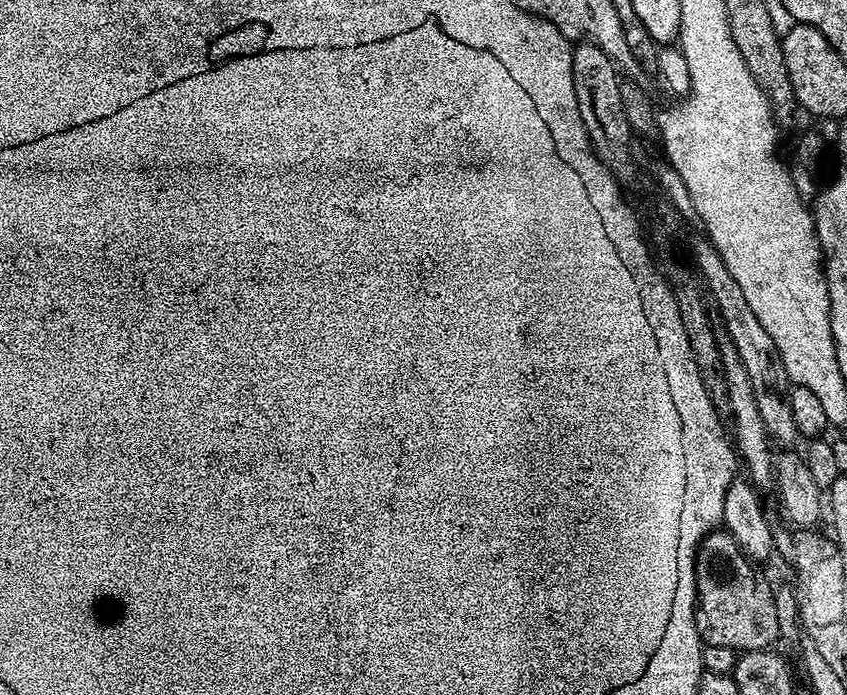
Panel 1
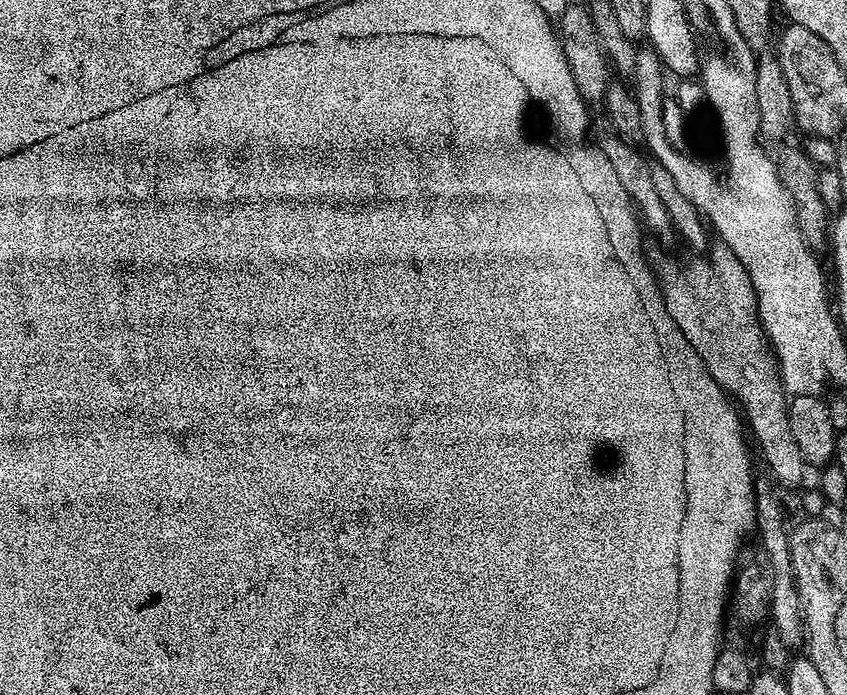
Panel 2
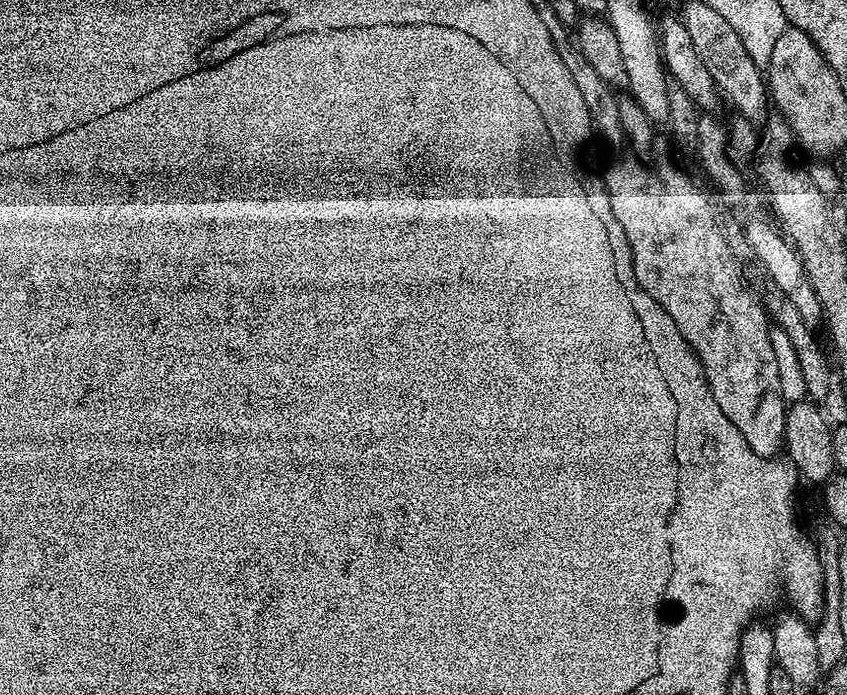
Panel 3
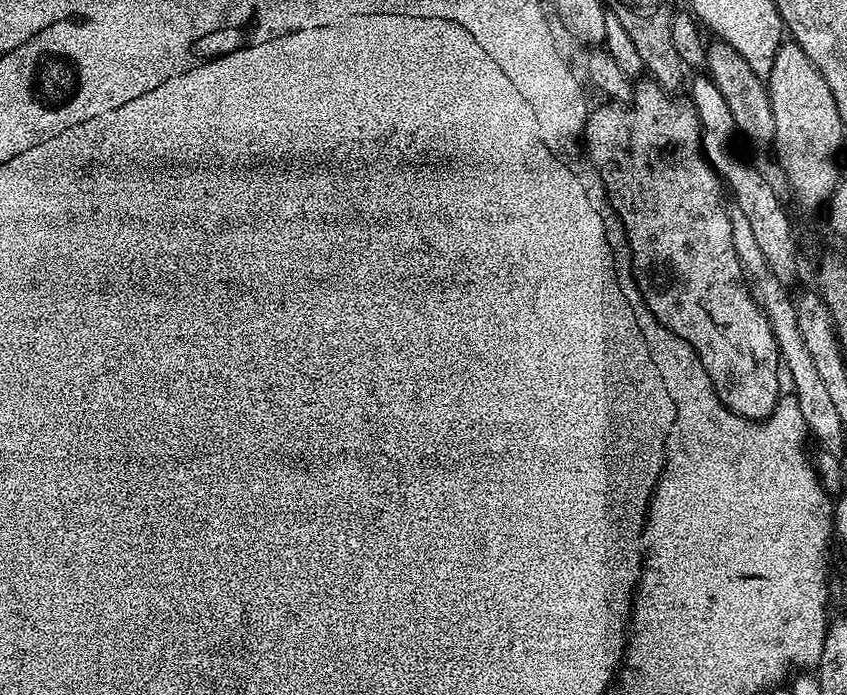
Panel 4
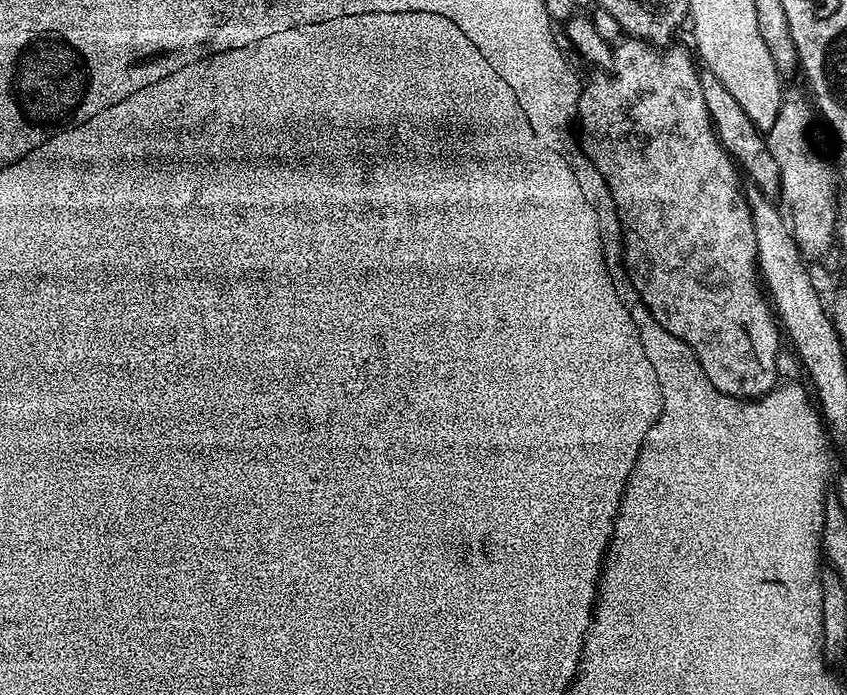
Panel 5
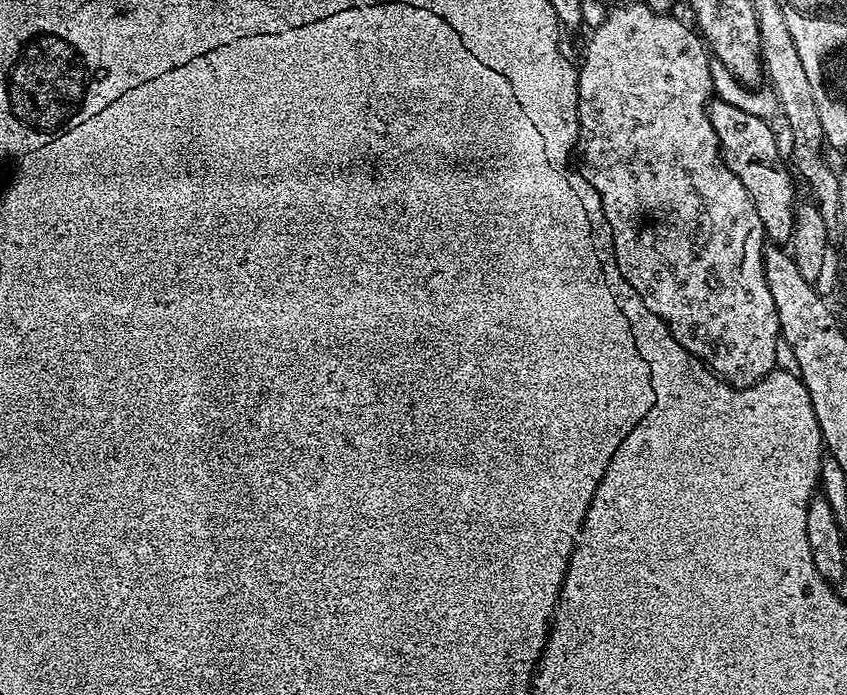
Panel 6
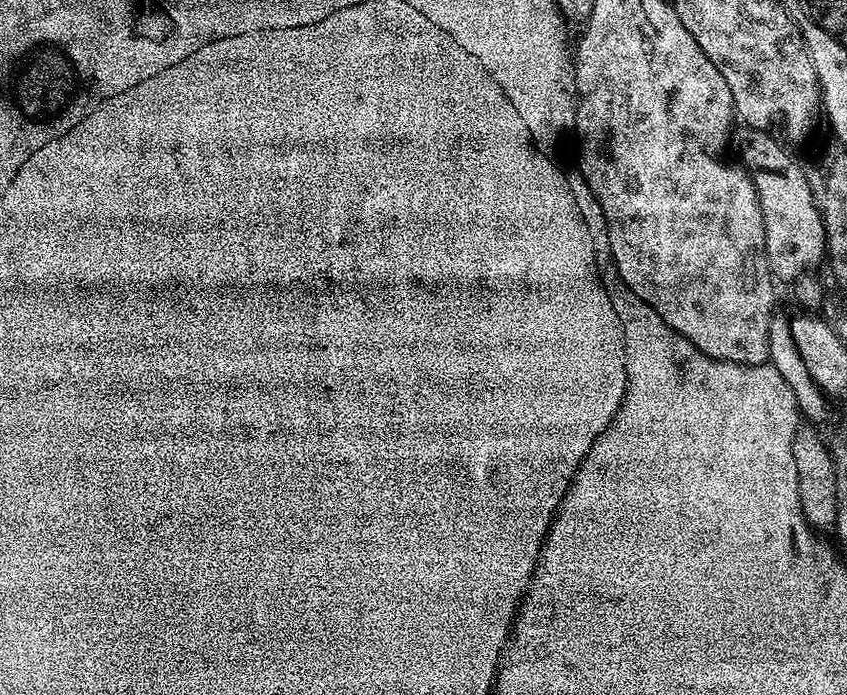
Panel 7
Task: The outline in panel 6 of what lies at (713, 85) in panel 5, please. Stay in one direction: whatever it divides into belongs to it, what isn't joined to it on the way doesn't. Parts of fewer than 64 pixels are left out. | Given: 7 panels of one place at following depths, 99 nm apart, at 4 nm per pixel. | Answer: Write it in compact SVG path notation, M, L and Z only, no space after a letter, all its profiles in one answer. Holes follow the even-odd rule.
M717 98L709 101L708 117L719 140L720 154L727 168L750 194L762 219L765 235L775 243L787 243L792 237L798 199L794 188L795 177L787 161L780 156L771 123Z

